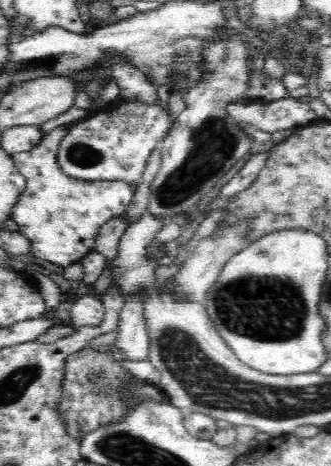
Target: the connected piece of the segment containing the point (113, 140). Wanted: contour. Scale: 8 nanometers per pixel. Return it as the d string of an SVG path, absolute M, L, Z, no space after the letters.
M129 100L123 101L115 109L102 109L82 121L75 122L75 125L63 135L57 157L59 167L67 175L79 181L123 180L136 187L141 183L146 162L151 153L159 147L163 137L167 137L173 123L175 123L175 117L169 113L169 108L161 110L157 102L147 104L143 100Z

